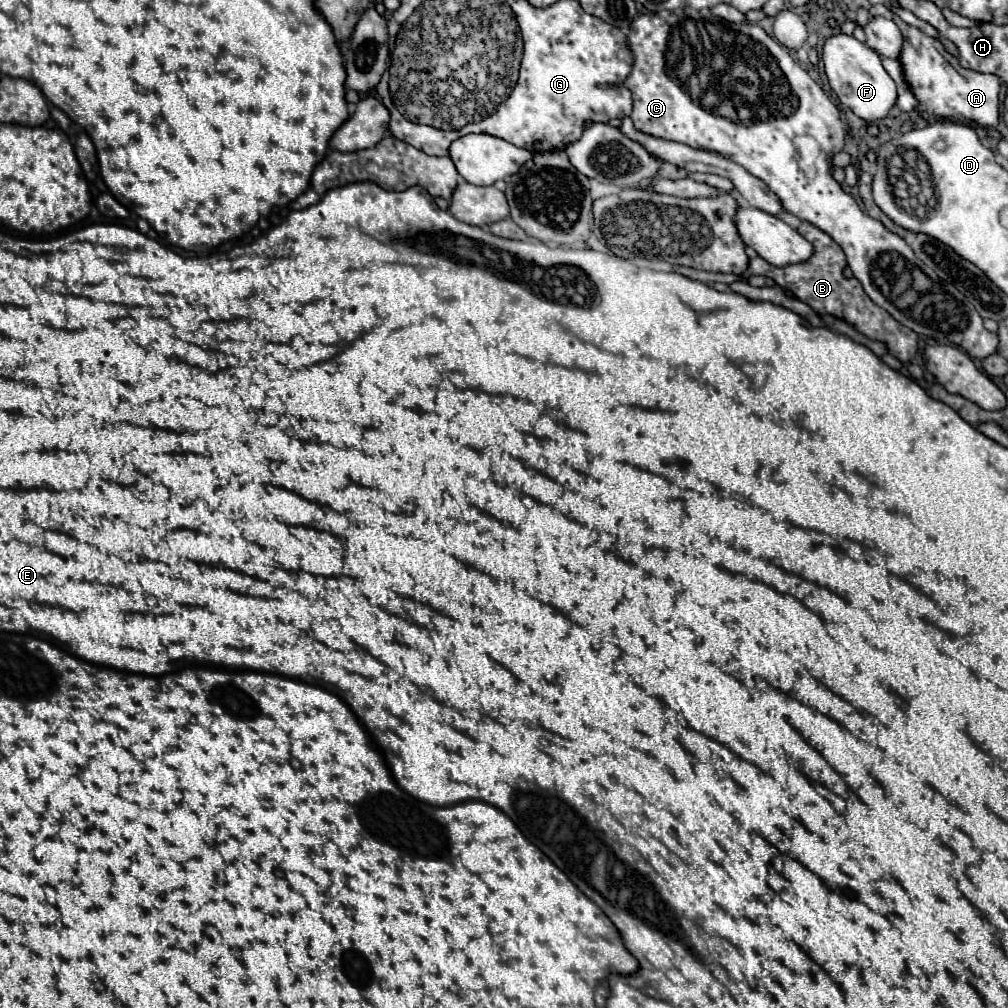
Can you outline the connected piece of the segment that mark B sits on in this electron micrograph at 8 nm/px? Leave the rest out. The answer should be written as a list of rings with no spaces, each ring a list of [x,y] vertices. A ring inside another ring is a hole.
[[[801,223],[799,233],[815,247],[815,253],[807,263],[789,265],[789,267],[773,267],[765,259],[755,257],[755,259],[749,261],[749,269],[745,271],[745,277],[763,275],[763,277],[775,279],[775,283],[779,287],[791,289],[797,299],[805,301],[819,315],[829,313],[829,315],[833,315],[837,319],[845,319],[849,325],[853,325],[865,337],[873,339],[873,341],[883,341],[887,345],[887,351],[893,357],[897,357],[899,361],[903,361],[903,363],[909,361],[911,353],[917,353],[917,333],[903,327],[887,311],[877,307],[865,295],[865,291],[863,291],[863,287],[861,287],[861,283],[857,279],[845,279],[843,277],[843,269],[847,266],[845,253],[827,233],[823,233],[821,229],[817,229],[811,223]]]

